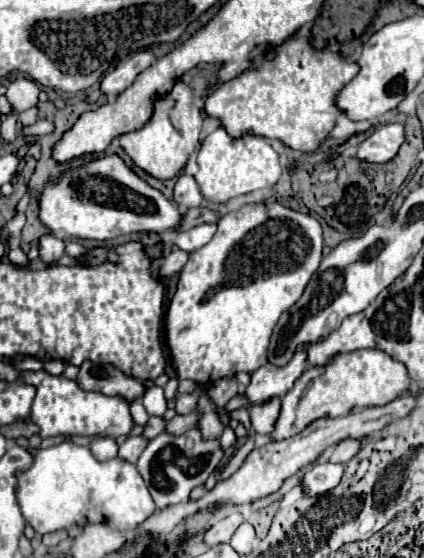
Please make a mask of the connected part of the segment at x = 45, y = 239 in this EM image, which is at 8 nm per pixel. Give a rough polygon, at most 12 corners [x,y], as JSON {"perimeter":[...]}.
{"perimeter":[[41,236],[39,258],[55,262],[65,254],[65,242]]}

